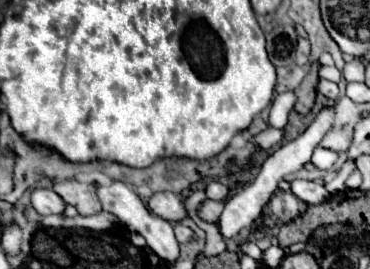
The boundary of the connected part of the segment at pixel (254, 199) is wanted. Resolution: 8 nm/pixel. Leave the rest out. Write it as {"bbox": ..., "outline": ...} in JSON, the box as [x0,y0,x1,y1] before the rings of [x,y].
{"bbox":[220,107,334,239],"outline":[[[326,107],[326,109],[322,109],[320,115],[314,119],[314,123],[312,123],[312,125],[310,125],[310,127],[308,127],[298,139],[288,141],[286,145],[282,145],[278,151],[274,151],[274,153],[264,161],[264,165],[262,165],[258,177],[254,179],[254,183],[252,183],[250,187],[246,187],[244,191],[240,191],[238,195],[234,195],[234,197],[226,203],[226,207],[224,207],[222,215],[220,215],[220,231],[222,231],[224,237],[234,239],[242,229],[252,227],[252,223],[254,223],[256,217],[260,215],[262,207],[264,207],[264,205],[268,203],[268,199],[274,195],[274,191],[276,191],[280,179],[284,179],[284,177],[290,175],[290,173],[296,173],[298,169],[304,167],[304,163],[310,161],[312,151],[318,147],[320,139],[322,139],[324,133],[330,129],[332,121],[334,121],[334,107]]]}

